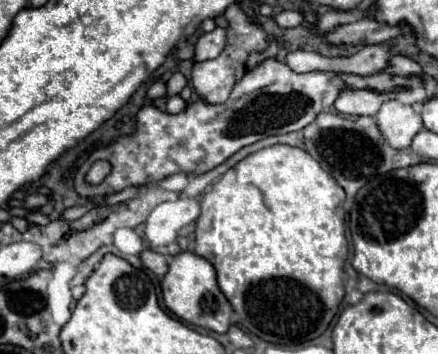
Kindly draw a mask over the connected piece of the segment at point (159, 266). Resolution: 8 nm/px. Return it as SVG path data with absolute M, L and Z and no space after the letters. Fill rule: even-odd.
M145 249L139 253L139 259L141 259L143 267L153 271L157 277L163 277L167 273L167 257L163 257L151 249Z

